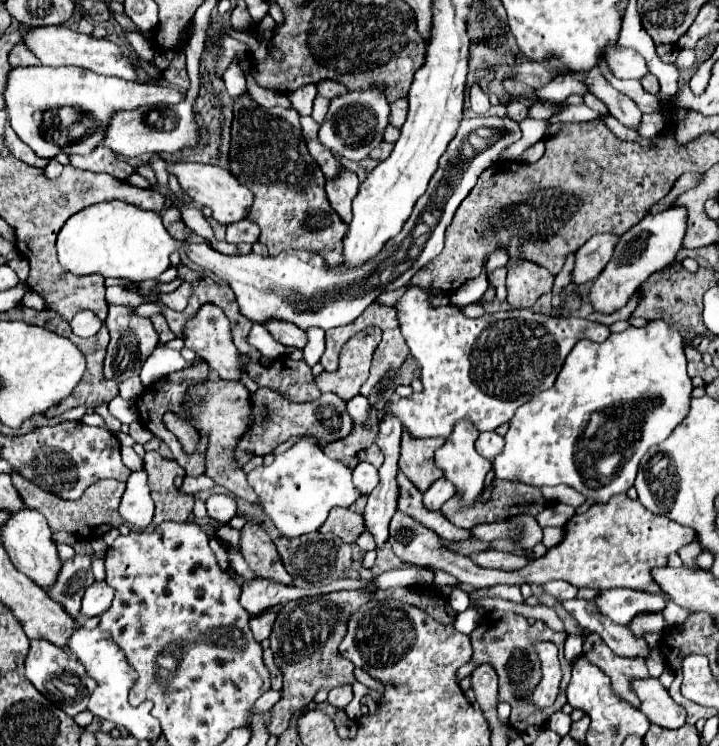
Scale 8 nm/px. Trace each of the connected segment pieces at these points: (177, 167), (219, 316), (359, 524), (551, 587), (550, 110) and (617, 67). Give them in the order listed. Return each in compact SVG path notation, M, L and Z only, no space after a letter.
M177 162L177 164L169 164L167 170L177 176L181 188L199 208L207 206L213 210L213 218L219 224L227 226L229 222L239 222L247 218L253 206L253 192L247 186L243 186L229 170L211 164L199 164L199 162Z
M201 306L197 316L193 316L189 320L189 324L185 328L185 346L195 350L195 354L199 354L201 358L205 358L207 364L211 366L211 370L215 370L219 374L219 378L241 380L241 372L243 372L243 364L239 360L241 352L233 344L231 324L219 306Z
M333 508L319 532L335 534L343 542L355 542L363 534L363 516L349 508Z
M553 580L553 582L545 584L545 592L555 596L555 598L575 598L577 590L579 588L575 588L573 584L569 584L565 580Z
M535 102L529 110L529 118L547 120L555 114L557 102Z
M617 44L605 46L605 50L601 52L601 60L605 60L609 72L621 80L639 80L649 72L645 58L633 48L621 48Z

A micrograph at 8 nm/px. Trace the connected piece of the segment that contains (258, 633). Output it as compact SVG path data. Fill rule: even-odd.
M267 610L265 614L259 614L259 616L253 616L253 618L251 618L249 628L251 628L251 632L253 632L253 636L255 636L257 642L263 642L265 638L269 638L275 616L277 616L277 614L275 614L273 610Z

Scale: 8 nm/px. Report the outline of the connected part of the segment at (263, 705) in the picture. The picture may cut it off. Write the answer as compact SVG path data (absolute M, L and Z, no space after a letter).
M267 690L259 700L257 700L257 708L263 712L263 710L271 710L273 704L281 698L281 692L275 692L275 690Z

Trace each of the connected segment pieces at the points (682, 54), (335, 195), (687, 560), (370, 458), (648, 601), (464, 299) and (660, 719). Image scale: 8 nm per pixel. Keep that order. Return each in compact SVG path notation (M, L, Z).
M682 49L679 51L675 65L680 69L690 70L696 57L694 50Z
M341 170L339 178L335 180L327 180L327 198L333 206L333 210L341 216L341 220L345 224L351 222L351 202L359 192L359 178L357 174L349 172L349 170Z
M693 540L691 544L687 544L687 546L683 546L677 554L681 556L681 560L683 560L683 564L685 566L695 566L695 558L697 558L697 554L701 552L701 544L699 544L699 540Z
M371 444L367 450L363 450L363 454L359 458L365 460L365 462L369 462L369 464L373 464L375 468L379 468L383 464L383 454L381 454L381 450L379 450L377 444Z
M631 588L603 590L601 596L597 598L601 612L613 618L613 622L623 626L627 626L639 614L661 612L665 608L665 602L667 600L663 594L651 594L643 590L631 590Z
M483 272L479 278L473 278L469 282L465 282L459 290L455 290L451 294L451 300L455 306L467 306L467 304L475 304L477 300L481 300L481 296L487 292L489 282L487 282L487 272Z
M657 678L633 680L633 690L641 700L641 712L657 726L677 730L685 724L685 708L675 704Z

